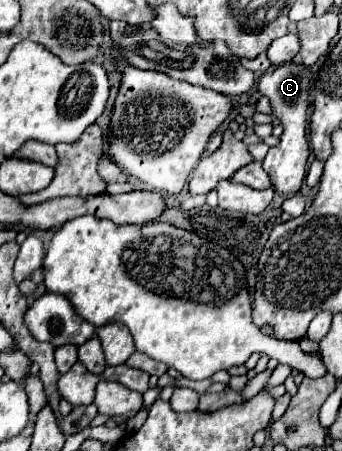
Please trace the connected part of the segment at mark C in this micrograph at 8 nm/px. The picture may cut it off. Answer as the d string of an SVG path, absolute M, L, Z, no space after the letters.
M288 62L284 66L272 66L264 76L260 76L256 88L262 96L266 96L272 104L272 116L280 118L284 128L280 144L270 148L264 158L264 170L272 180L274 192L288 196L296 194L302 188L306 176L306 160L308 160L308 142L306 142L306 110L310 106L310 90L314 86L314 74L302 66L300 62Z

